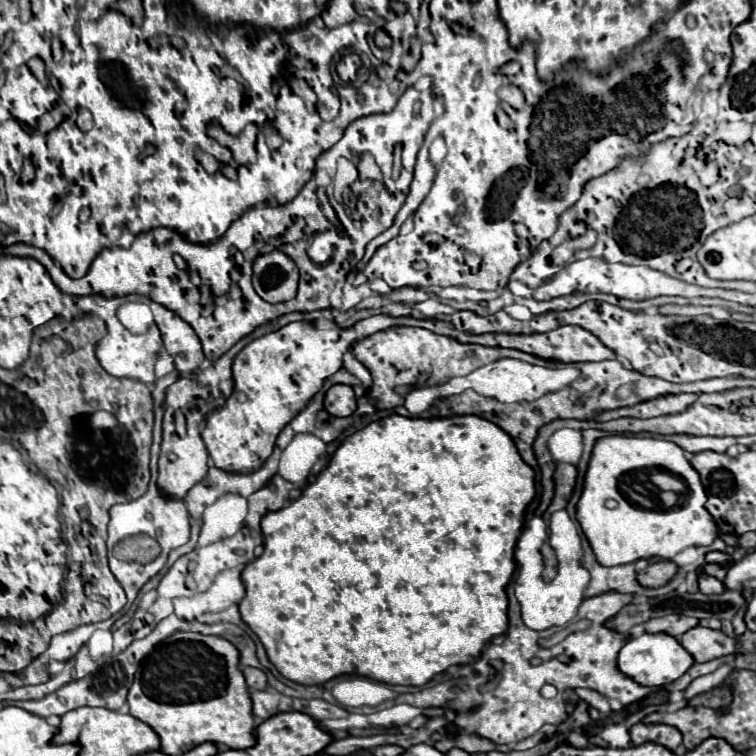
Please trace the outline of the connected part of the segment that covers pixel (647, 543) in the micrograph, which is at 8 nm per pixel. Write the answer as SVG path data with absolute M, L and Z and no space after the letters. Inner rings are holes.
M605 436L597 440L589 470L585 474L583 494L577 502L577 520L599 564L617 566L635 562L639 558L671 560L689 546L709 546L717 538L715 520L705 510L707 494L701 484L699 472L691 466L683 452L685 450L677 444L659 438ZM643 468L667 470L681 478L685 490L679 492L675 506L663 508L659 502L655 504L647 498L645 484L631 484L631 474ZM607 498L617 500L619 506L609 510L605 506Z

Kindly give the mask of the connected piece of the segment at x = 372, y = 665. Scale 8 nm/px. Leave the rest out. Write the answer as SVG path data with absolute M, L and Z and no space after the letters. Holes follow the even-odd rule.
M391 414L383 420L371 422L363 430L351 434L335 452L329 466L309 484L301 498L291 502L287 508L269 512L261 520L265 538L265 552L257 560L249 562L241 574L247 588L247 596L241 600L239 610L245 624L259 636L263 642L269 660L273 666L289 680L313 686L325 684L337 676L363 676L369 680L385 684L403 684L403 686L423 686L435 674L445 672L453 664L473 664L483 646L507 632L507 584L515 572L515 544L521 536L525 522L525 510L533 502L535 490L535 470L525 464L517 452L513 438L481 416L451 416L437 420L423 418L405 418ZM325 484L355 484L355 488L339 488Z

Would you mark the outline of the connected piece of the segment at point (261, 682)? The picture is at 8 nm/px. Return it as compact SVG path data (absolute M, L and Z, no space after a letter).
M243 668L243 674L245 674L245 680L247 680L247 686L251 690L269 690L269 684L267 684L267 676L263 670L259 668Z

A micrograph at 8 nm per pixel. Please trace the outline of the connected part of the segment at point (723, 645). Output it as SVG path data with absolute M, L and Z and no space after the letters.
M697 626L685 632L685 636L681 636L679 640L681 640L681 646L697 662L709 662L709 660L737 652L735 638L727 636L723 630L711 630L711 628Z

